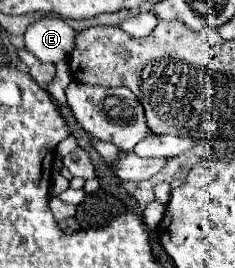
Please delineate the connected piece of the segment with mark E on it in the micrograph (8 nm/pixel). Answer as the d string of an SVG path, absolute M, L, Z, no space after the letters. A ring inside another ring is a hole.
M41 17L23 35L25 49L41 63L67 61L75 49L77 31L59 17Z

